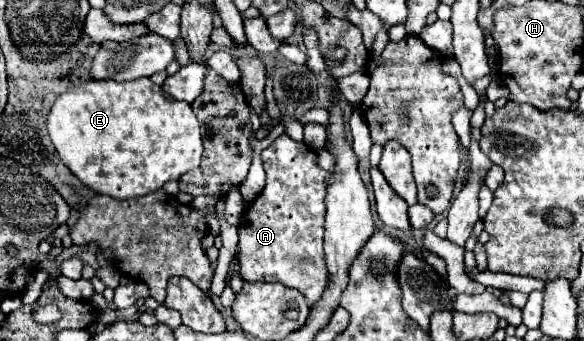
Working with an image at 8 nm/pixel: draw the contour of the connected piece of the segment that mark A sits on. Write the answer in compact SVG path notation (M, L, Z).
M288 134L276 138L266 150L262 150L262 162L266 170L266 186L262 194L250 204L240 224L238 260L242 264L240 276L244 282L280 282L286 288L294 288L304 294L312 308L318 296L326 290L326 260L323 249L324 221L326 214L326 178L328 172L316 166L316 152L306 148L304 142L292 140Z

